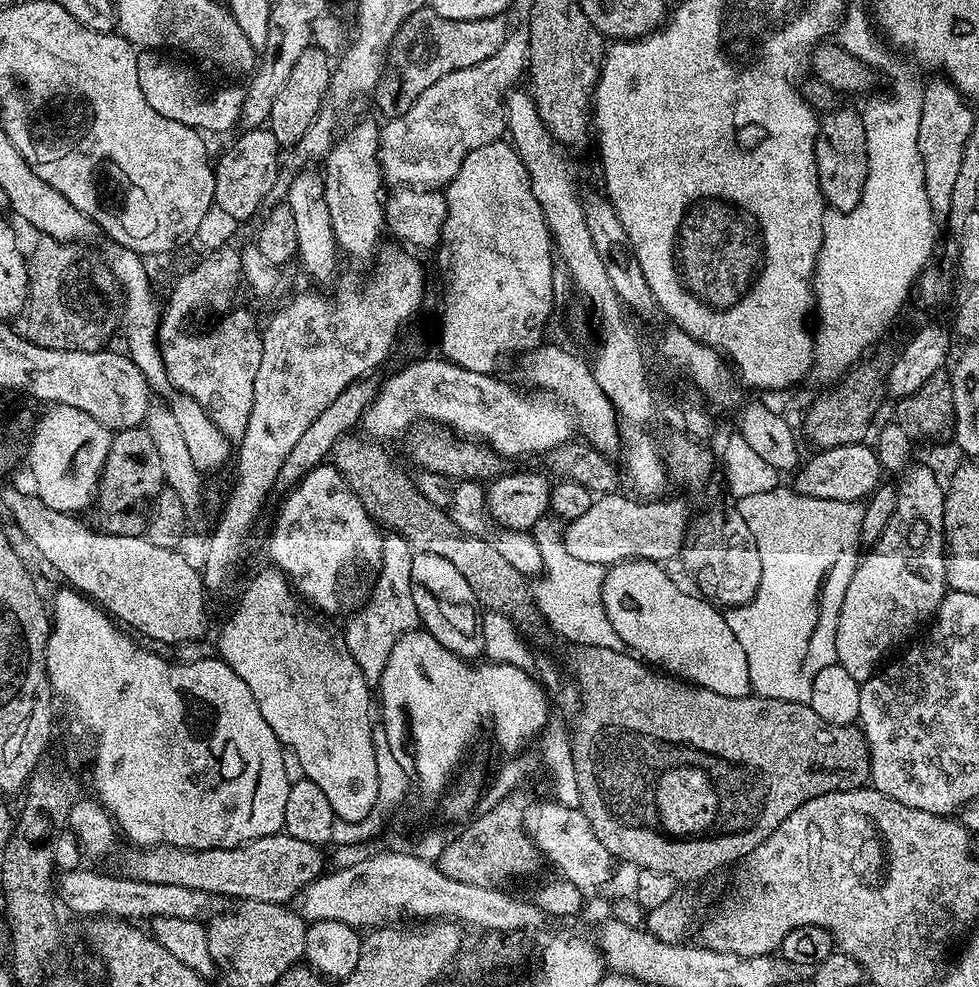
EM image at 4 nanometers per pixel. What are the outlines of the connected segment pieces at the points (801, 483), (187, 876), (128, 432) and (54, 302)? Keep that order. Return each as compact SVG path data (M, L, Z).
M861 442L819 449L812 454L816 456L810 457L809 460L807 457L802 467L795 473L795 476L797 475L796 484L794 483L795 491L810 498L841 502L860 502L871 496L881 483L882 465L876 456L875 447L868 445L867 448L866 445L867 443Z
M287 834L263 836L237 848L176 848L155 844L152 848L121 847L119 871L131 880L158 882L170 886L190 886L215 897L233 896L233 901L292 902L325 871L319 847Z
M123 428L115 433L112 445L106 454L104 468L100 471L98 491L94 496L95 523L99 531L118 534L119 536L142 536L146 532L146 512L144 516L144 503L160 495L160 489L165 487L164 471L162 470L162 457L154 446L154 438L150 438L147 428Z
M40 236L32 248L32 256L27 257L28 265L28 329L26 335L32 343L50 350L90 350L101 351L112 335L117 335L122 324L122 293L120 284L114 278L111 268L103 259L91 256L87 247L76 242L55 240L50 236Z

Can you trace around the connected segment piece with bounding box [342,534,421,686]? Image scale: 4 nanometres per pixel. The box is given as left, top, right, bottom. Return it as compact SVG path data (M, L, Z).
M388 534L382 542L382 554L378 571L375 573L376 585L368 596L364 608L360 608L345 624L342 624L342 635L354 662L362 670L370 686L379 685L382 670L390 656L390 650L400 641L405 632L415 632L421 627L418 606L414 606L410 566L413 551L401 536Z

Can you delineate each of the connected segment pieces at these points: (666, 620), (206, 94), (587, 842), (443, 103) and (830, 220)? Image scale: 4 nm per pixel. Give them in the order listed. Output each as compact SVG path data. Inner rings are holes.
M624 560L607 569L606 582L601 587L601 600L613 630L621 638L668 636L668 660L676 667L675 675L679 679L714 690L714 694L726 694L730 698L749 695L752 683L745 651L742 646L738 646L738 638L734 638L734 630L730 630L727 615L717 605L699 595L687 596L680 592L679 586L660 568L663 567L654 560Z
M144 50L137 55L138 82L142 86L142 95L162 118L174 118L174 122L182 122L201 133L228 132L240 123L242 106L244 105L245 89L212 88L200 84L200 80L188 68L167 60L160 50Z
M548 798L538 804L529 803L524 810L524 831L536 844L536 849L545 861L557 868L563 879L577 888L589 890L604 884L612 876L614 857L586 822L586 814L579 808L571 808L559 803L555 798Z
M513 27L506 42L486 62L454 70L422 90L406 114L383 121L379 161L383 179L392 186L443 189L458 174L458 166L478 146L501 139L506 132L506 93L528 67L528 29Z
M900 84L897 93L871 96L867 97L868 105L860 112L868 151L864 193L858 206L849 212L825 211L824 237L812 275L814 312L820 315L820 329L814 332L812 363L814 376L816 372L818 379L828 380L824 382L839 380L853 364L865 359L869 349L876 346L871 344L878 343L880 335L895 322L908 295L911 292L913 295L921 272L931 261L928 259L932 256L932 243L936 240L938 224L926 198L922 158L918 154L918 118L922 118L922 104L912 100L912 92L908 92L904 84Z

